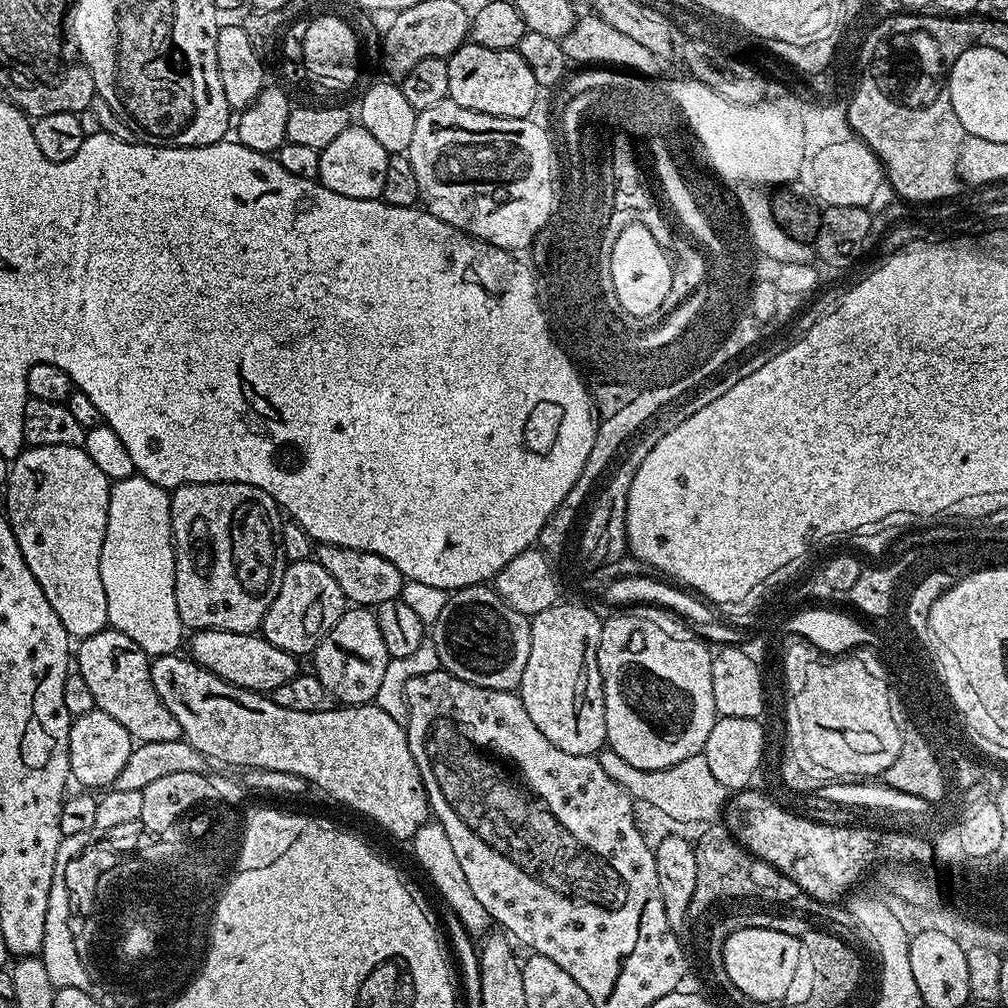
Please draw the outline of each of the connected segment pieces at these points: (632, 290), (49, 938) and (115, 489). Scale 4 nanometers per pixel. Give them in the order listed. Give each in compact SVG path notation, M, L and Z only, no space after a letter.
M634 224L622 230L614 244L610 265L611 277L614 278L614 294L618 294L618 302L626 314L638 317L651 314L670 292L671 272L664 248L658 244L654 232L644 225Z
M92 832L86 834L70 834L61 839L58 846L58 858L54 866L54 878L50 886L50 902L46 906L46 931L42 933L42 946L38 958L46 966L46 974L54 987L73 988L82 990L91 989L94 981L87 967L83 964L82 958L78 956L77 947L74 946L74 937L70 934L69 921L74 913L74 899L70 890L66 888L66 866L70 860L78 854L82 854L87 848L93 847L94 838Z
M139 474L117 480L109 487L110 506L106 534L102 542L100 573L102 590L106 590L108 622L117 632L126 634L149 658L170 656L181 651L186 629L178 618L178 602L174 594L176 585L176 549L172 538L172 502L169 493Z

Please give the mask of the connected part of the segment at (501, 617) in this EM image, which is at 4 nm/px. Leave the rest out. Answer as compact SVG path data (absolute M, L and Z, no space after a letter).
M483 583L457 588L449 595L446 606L442 606L442 614L438 614L430 626L430 643L438 650L440 668L454 678L462 678L462 682L470 682L486 690L516 692L522 682L522 670L526 670L526 658L530 658L531 633L531 619L518 614L518 610L514 610L496 593L495 587Z

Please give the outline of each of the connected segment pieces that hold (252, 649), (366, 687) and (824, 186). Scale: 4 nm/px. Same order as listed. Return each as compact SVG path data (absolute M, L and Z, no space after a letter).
M201 628L191 633L190 644L191 640L191 659L218 678L251 692L271 694L287 680L293 680L301 671L300 664L296 661L299 659L293 653L274 646L260 634Z
M352 606L344 611L330 634L322 638L322 642L310 656L316 667L313 669L318 682L326 686L333 701L344 706L371 704L375 701L378 685L386 674L389 659L386 642L382 642L382 633L378 630L375 611L359 606Z
M859 138L825 146L823 150L811 157L810 168L811 164L813 188L811 191L821 205L830 208L834 206L868 208L871 200L880 192L880 183L883 185L886 180L886 173L880 160Z

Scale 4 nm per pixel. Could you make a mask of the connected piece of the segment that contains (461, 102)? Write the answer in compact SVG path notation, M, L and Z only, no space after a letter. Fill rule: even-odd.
M471 42L461 44L457 52L447 57L450 74L450 90L448 99L458 106L466 106L466 110L474 110L482 114L490 114L498 118L525 119L529 112L537 109L538 85L534 82L534 74L530 74L530 66L520 57L519 51L490 50L486 46L478 46Z

